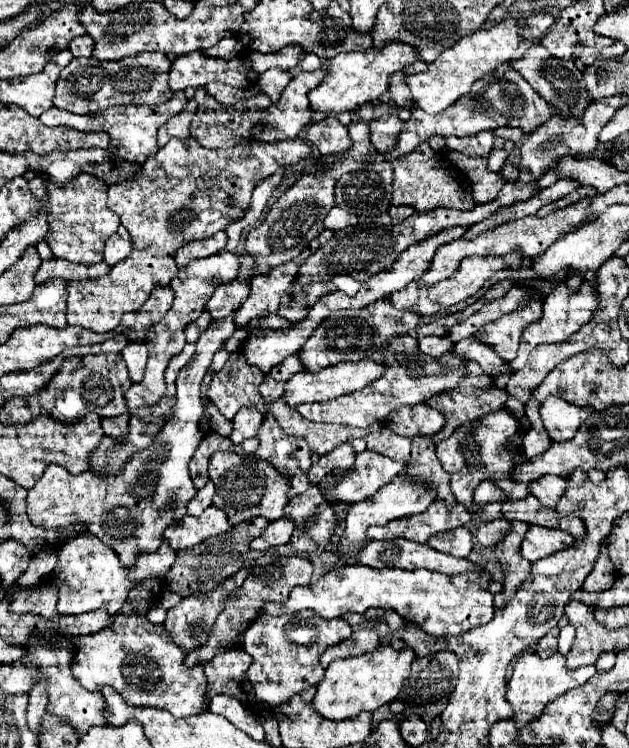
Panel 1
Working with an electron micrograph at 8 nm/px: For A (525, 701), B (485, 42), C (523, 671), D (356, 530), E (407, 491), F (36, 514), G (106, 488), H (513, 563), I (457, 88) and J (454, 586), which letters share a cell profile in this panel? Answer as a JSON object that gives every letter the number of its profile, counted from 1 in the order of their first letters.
{"A":1,"B":2,"C":1,"D":3,"E":3,"F":4,"G":4,"H":5,"I":2,"J":6}

